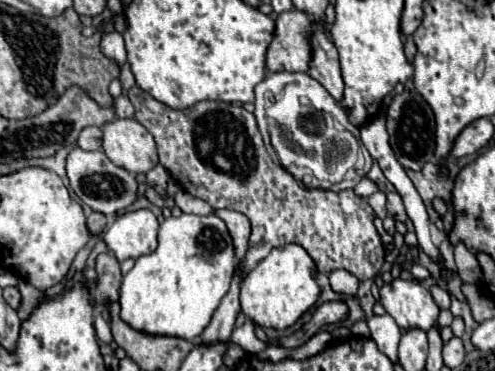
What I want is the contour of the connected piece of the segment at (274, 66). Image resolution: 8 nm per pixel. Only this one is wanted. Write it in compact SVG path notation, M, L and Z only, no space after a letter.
M285 11L275 19L273 41L267 47L267 71L307 71L311 59L311 45L307 33L311 19L301 11Z

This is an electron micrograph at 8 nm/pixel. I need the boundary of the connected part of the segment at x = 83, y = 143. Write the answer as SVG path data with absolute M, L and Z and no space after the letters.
M85 127L85 129L79 133L77 145L79 145L83 151L99 151L99 149L101 149L101 129L99 129L99 127Z

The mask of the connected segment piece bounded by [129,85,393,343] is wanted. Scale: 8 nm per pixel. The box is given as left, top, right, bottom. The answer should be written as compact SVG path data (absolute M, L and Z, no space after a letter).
M137 85L129 89L129 99L135 105L135 119L155 137L159 163L171 173L171 177L187 193L207 201L213 209L233 209L247 215L251 221L249 249L245 257L237 261L231 289L221 299L209 327L193 343L229 341L241 309L241 279L255 269L273 247L287 243L303 245L321 275L345 269L363 281L379 273L385 255L391 253L393 245L385 245L377 233L373 225L375 211L369 203L357 197L351 189L339 193L307 189L279 163L273 163L265 151L253 113L245 111L241 105L225 101L201 101L189 109L171 109Z

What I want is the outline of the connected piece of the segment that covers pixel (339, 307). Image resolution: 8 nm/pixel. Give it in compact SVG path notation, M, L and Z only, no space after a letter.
M333 301L333 303L323 303L317 307L317 311L313 313L311 321L305 323L303 331L307 337L311 337L313 333L317 333L319 329L323 329L329 323L337 323L341 319L347 317L347 305L343 301Z

